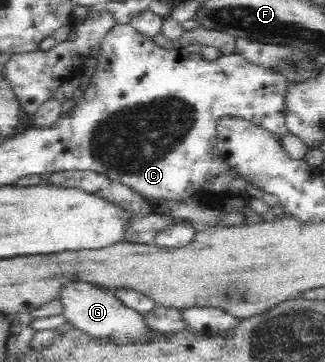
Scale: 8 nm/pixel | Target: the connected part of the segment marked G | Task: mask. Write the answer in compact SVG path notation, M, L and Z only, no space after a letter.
M67 279L59 289L59 298L63 305L62 313L66 321L92 337L109 337L118 344L134 343L147 333L150 328L144 325L142 315L127 308L116 296L105 287L81 279Z

